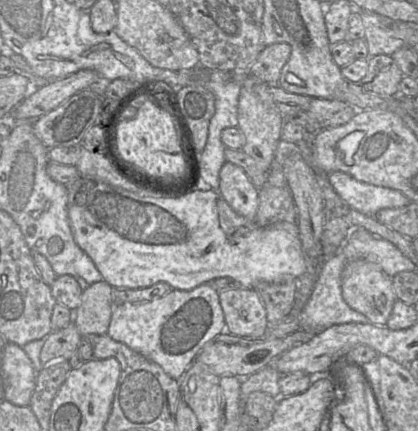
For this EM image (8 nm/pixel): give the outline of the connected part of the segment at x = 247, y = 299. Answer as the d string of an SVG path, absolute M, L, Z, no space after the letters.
M254 288L219 291L226 329L232 335L259 339L266 335L268 321L263 301Z

